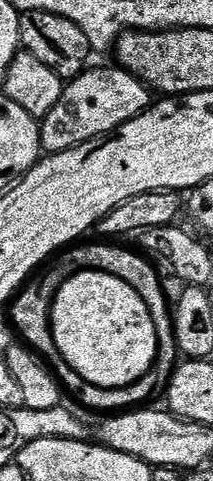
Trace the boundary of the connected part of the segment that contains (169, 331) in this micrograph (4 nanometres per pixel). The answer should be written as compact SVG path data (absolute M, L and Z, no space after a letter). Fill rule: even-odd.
M110 241L98 242L102 243L83 242L81 245L71 246L67 252L69 261L66 259L60 260L58 263L59 269L66 271L67 276L77 275L79 271L103 271L116 276L117 279L123 279L128 285L132 285L132 289L136 289L136 293L140 293L144 305L148 305L148 313L156 325L156 337L158 338L157 366L160 371L162 367L163 376L173 375L175 367L180 362L180 352L176 341L176 333L174 332L172 303L171 300L166 300L166 291L162 288L163 276L159 274L154 264L137 250L131 249L129 251L126 247L114 247L118 245ZM82 245L83 247L78 247Z

